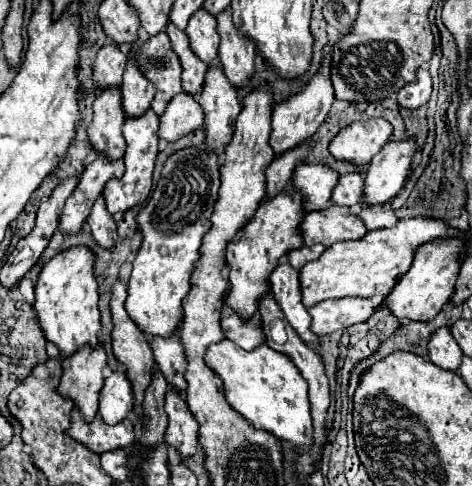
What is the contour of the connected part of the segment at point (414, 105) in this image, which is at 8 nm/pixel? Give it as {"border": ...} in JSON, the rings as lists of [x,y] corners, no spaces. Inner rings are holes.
{"border":[[[417,71],[417,83],[409,83],[399,91],[399,105],[405,109],[419,109],[427,105],[431,97],[431,75],[429,71]]]}

